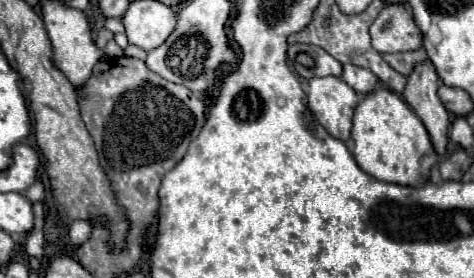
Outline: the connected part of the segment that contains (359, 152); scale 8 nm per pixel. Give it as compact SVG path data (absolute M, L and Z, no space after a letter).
M385 86L363 96L353 114L351 138L355 142L353 156L357 164L371 176L391 184L417 184L429 176L431 166L439 160L423 122L407 106L407 102Z

